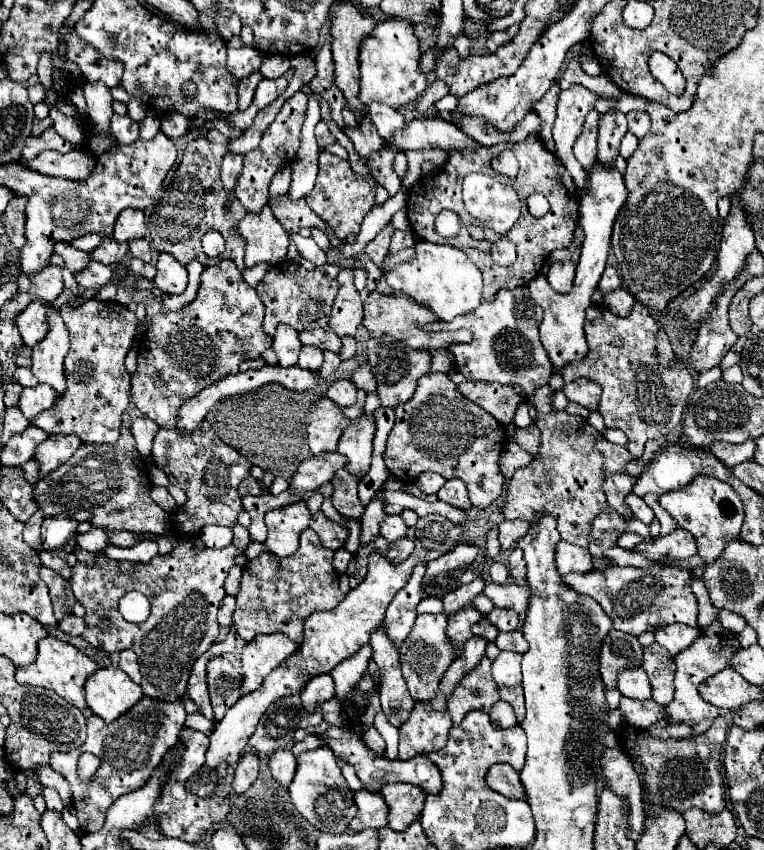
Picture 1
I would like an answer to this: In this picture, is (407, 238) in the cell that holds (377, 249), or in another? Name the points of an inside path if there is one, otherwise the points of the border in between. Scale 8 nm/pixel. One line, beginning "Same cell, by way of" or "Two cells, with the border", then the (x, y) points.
Two cells, with the border (388, 255), (390, 240), (396, 230)

